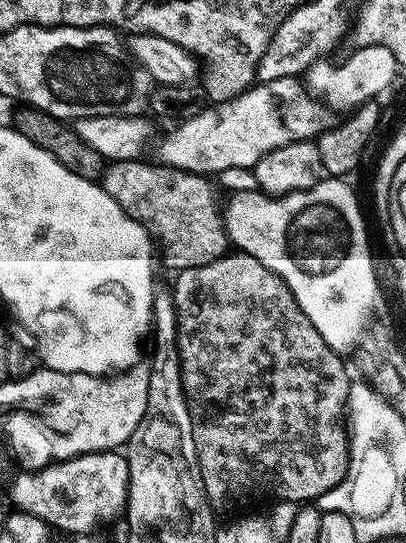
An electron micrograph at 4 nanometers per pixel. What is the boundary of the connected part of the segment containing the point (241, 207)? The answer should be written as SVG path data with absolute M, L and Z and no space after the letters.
M257 188L250 191L234 191L227 195L228 203L223 203L222 217L224 231L228 234L229 243L239 253L254 256L254 260L266 268L276 272L280 278L283 274L298 274L296 266L292 265L284 251L284 222L290 222L288 218L296 222L292 216L292 210L297 210L301 202L299 195L269 196L263 190Z

